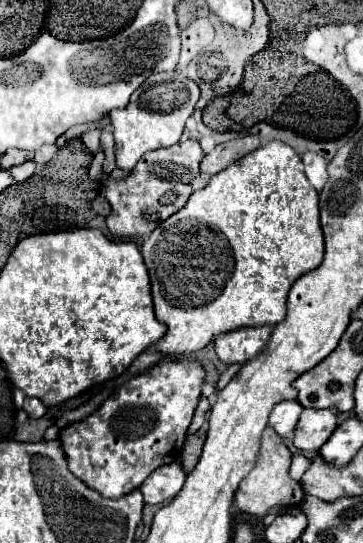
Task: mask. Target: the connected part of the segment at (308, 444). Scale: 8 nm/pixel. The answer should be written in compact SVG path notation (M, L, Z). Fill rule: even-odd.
M303 409L293 445L301 451L319 451L337 429L337 413L331 409Z

